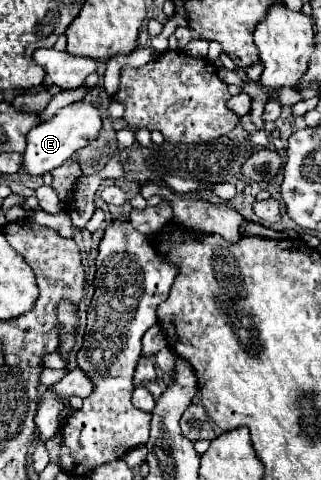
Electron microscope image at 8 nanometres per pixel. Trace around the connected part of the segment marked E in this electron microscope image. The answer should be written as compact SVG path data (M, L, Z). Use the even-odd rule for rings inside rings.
M78 101L66 105L64 109L58 109L52 119L40 123L28 133L28 147L24 151L24 169L30 175L50 173L52 169L60 167L68 157L72 157L80 147L86 147L90 141L94 141L100 129L102 129L100 111L96 105L88 101Z

